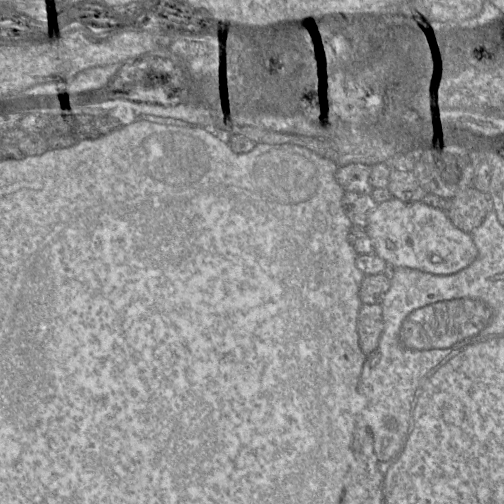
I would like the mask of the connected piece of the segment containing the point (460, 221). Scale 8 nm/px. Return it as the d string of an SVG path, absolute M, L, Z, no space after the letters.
M470 186L451 199L447 215L456 227L471 233L492 210L493 201L490 194Z

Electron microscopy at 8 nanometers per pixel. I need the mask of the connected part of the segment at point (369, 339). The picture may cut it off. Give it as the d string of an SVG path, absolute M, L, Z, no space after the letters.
M362 304L358 316L358 334L360 347L366 356L377 348L382 332L382 305Z

